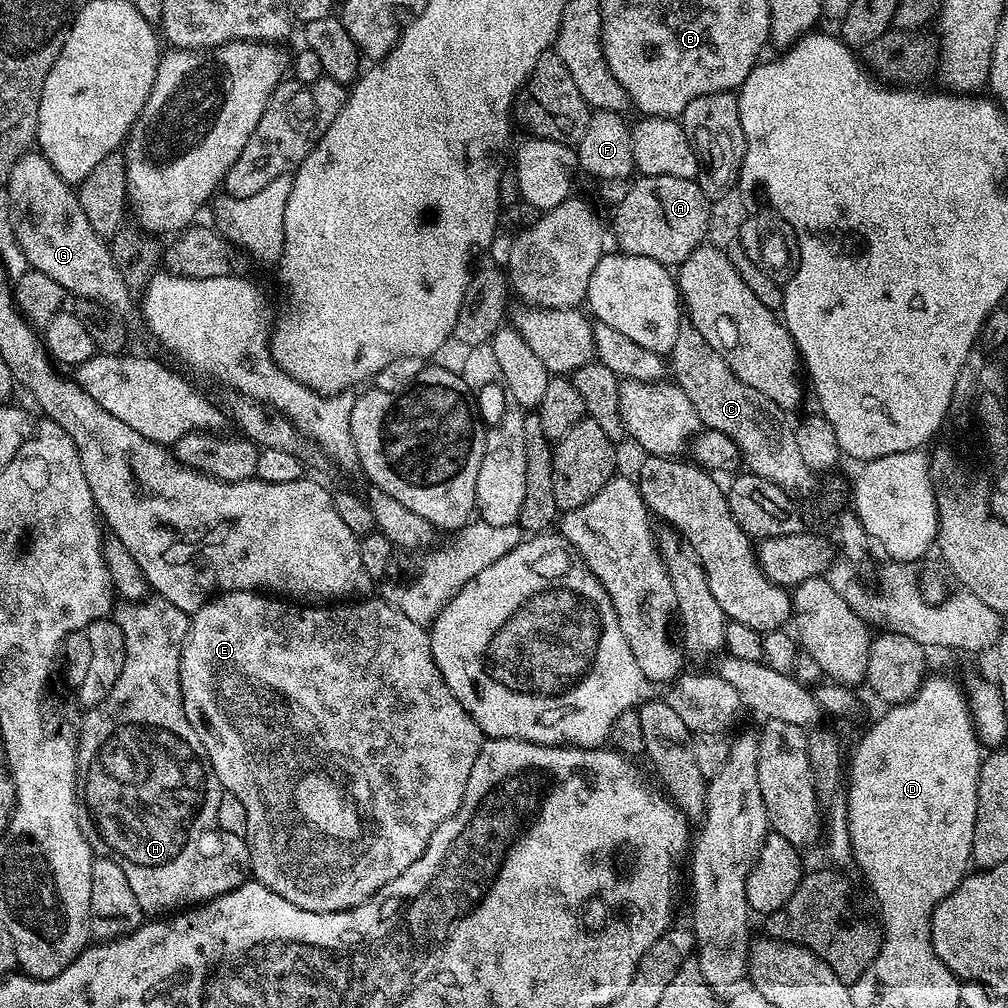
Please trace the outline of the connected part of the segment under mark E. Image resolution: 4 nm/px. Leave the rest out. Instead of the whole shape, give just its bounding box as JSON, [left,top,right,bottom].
[180,591,486,912]

